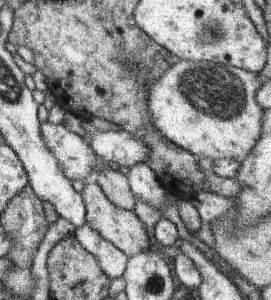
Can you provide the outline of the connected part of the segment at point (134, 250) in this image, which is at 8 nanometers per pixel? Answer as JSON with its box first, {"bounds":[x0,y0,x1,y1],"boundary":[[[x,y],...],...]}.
{"bounds":[81,183,150,257],"boundary":[[[98,183],[86,184],[81,195],[86,205],[86,220],[102,238],[128,257],[150,250],[146,226],[134,211],[114,206]]]}

